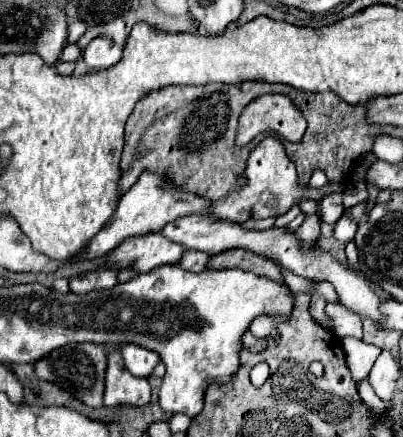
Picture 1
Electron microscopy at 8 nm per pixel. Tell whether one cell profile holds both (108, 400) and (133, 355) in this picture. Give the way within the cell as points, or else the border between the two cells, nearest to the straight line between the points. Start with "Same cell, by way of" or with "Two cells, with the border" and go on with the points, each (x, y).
Two cells, with the border (118, 347), (122, 352), (123, 360), (125, 366), (127, 367), (127, 370), (131, 372), (132, 375), (138, 376), (139, 378), (148, 378)

